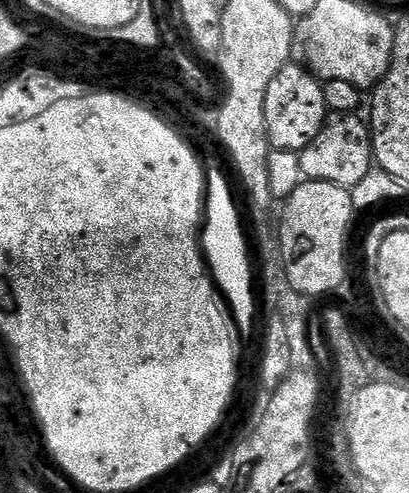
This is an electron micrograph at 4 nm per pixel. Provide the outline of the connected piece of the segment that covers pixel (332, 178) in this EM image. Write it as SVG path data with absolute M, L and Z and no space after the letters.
M358 112L331 113L321 127L317 139L309 143L298 153L301 159L301 171L308 181L324 181L333 183L342 189L352 189L369 175L373 168L373 154L371 152L371 126L366 120L359 118Z

